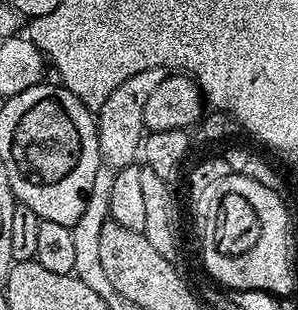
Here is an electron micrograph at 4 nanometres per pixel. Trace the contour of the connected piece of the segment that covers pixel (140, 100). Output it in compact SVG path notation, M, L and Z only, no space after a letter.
M166 68L143 69L143 73L135 73L135 77L127 77L119 89L103 101L103 105L96 112L97 136L99 137L99 149L101 150L101 162L106 168L132 167L138 162L139 152L143 147L143 136L147 128L143 109L147 105L147 97L155 93L158 85L163 85L167 71Z

